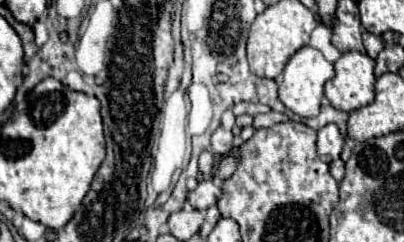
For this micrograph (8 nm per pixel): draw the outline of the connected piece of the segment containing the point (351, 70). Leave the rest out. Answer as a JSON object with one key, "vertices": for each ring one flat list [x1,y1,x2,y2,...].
{"vertices":[[347,52,335,62,335,76,325,84,333,108,353,112,375,100,375,60,361,52]]}

